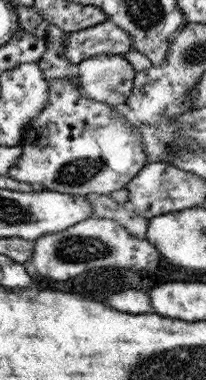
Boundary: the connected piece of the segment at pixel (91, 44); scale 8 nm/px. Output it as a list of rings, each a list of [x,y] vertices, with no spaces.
[[[107,20],[102,24],[68,33],[64,39],[62,54],[72,60],[72,64],[80,64],[94,54],[126,54],[134,48],[126,30],[122,30],[112,21]]]

